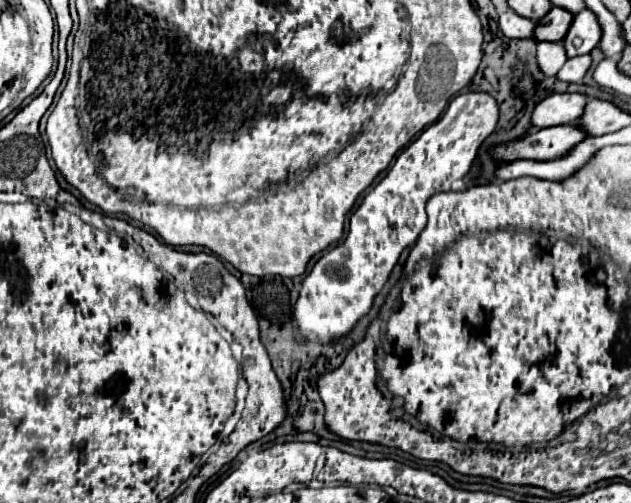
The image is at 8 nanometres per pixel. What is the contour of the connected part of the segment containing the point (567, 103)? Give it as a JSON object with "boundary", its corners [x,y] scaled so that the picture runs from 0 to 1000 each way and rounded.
{"boundary":[[[873,187],[845,219],[845,250],[870,254],[889,247],[914,247],[927,223],[927,187]]]}

